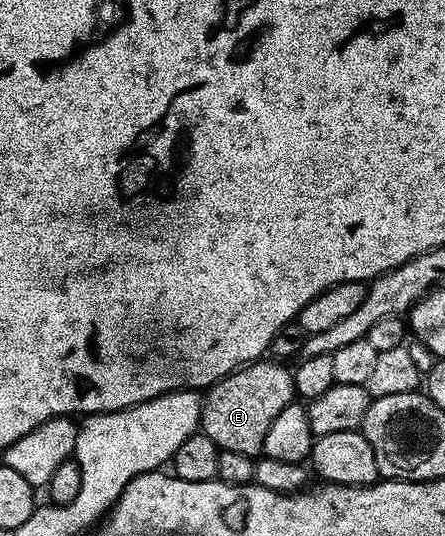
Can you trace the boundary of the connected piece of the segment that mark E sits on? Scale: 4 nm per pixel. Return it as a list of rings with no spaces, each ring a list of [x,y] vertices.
[[[256,361],[248,363],[237,371],[231,372],[223,379],[218,379],[206,388],[203,400],[203,421],[201,424],[202,434],[208,435],[219,447],[220,451],[232,451],[233,453],[245,453],[252,457],[258,456],[265,445],[265,433],[269,433],[269,425],[273,425],[273,417],[285,409],[296,398],[295,376],[290,370],[287,371],[282,362]]]

